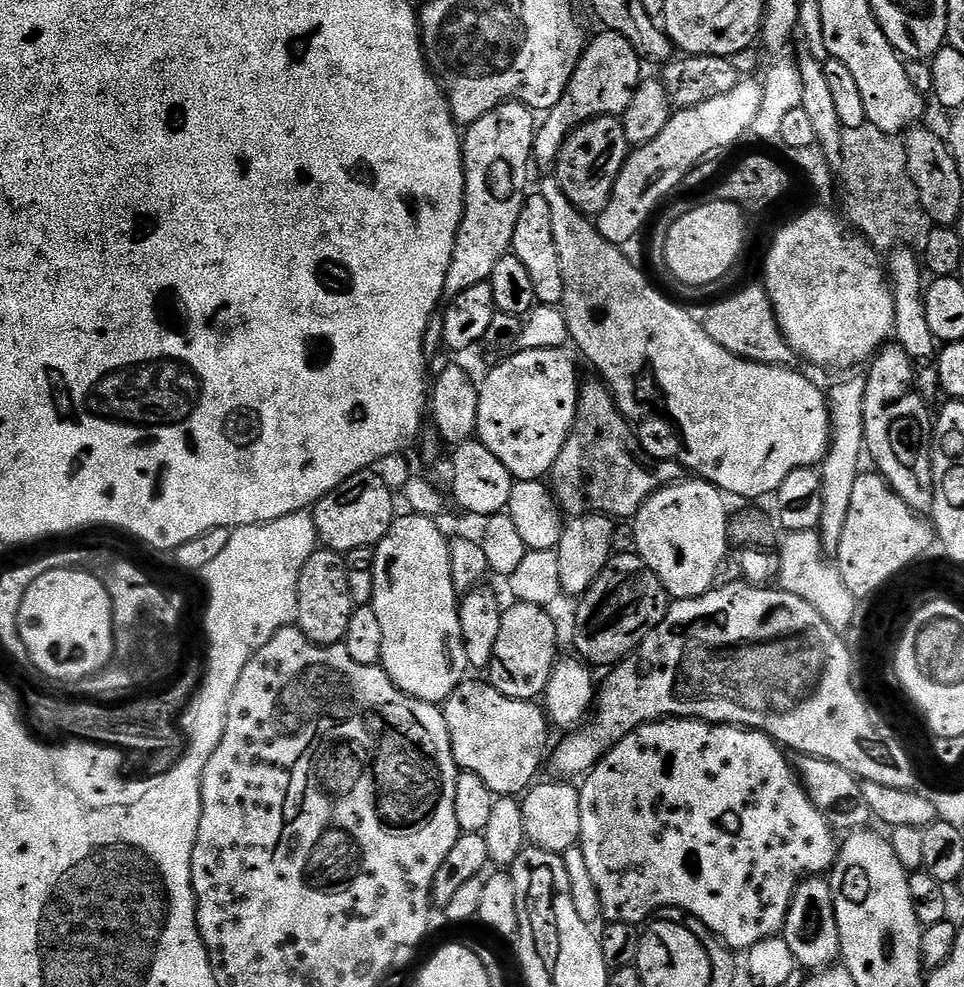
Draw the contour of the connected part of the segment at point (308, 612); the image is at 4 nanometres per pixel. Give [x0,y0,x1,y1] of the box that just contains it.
[295,547,353,644]

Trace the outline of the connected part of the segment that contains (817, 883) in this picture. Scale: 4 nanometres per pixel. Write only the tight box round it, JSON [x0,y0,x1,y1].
[782,876,841,970]

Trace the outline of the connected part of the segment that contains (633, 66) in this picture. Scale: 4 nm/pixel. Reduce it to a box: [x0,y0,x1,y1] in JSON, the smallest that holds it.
[532,30,642,169]

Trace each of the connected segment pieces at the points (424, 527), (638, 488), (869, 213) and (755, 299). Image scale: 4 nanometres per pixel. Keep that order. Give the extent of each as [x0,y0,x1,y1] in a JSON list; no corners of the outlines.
[[370,514,470,706],[550,378,682,518],[844,123,934,250],[702,282,797,366]]

